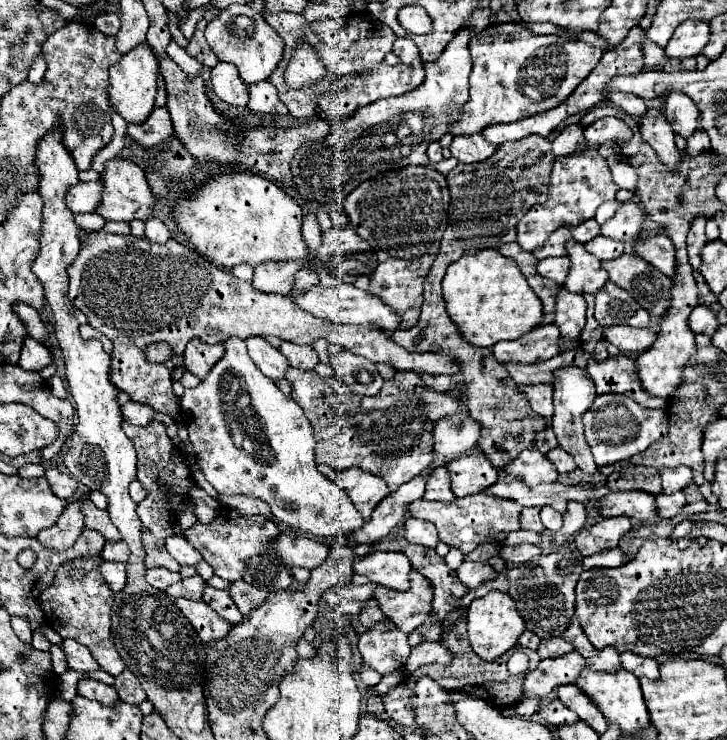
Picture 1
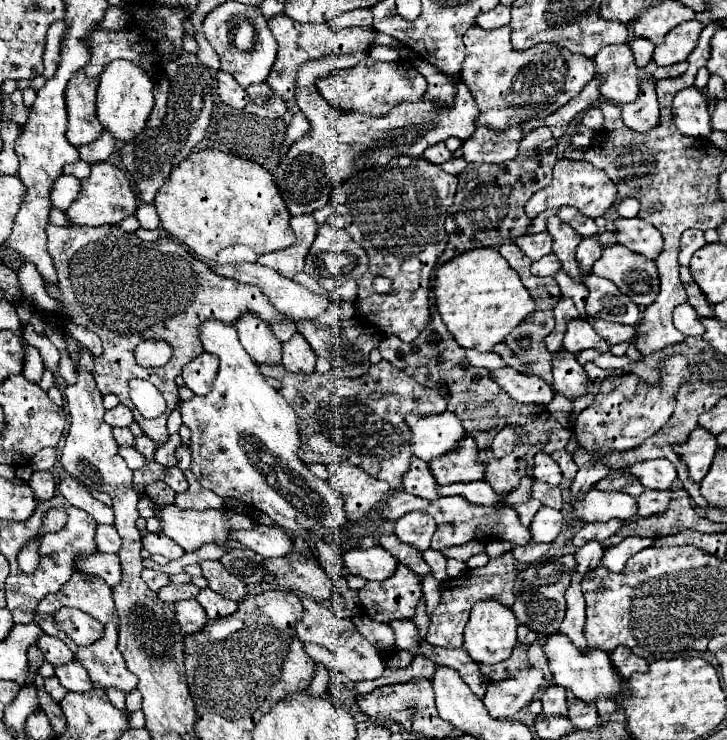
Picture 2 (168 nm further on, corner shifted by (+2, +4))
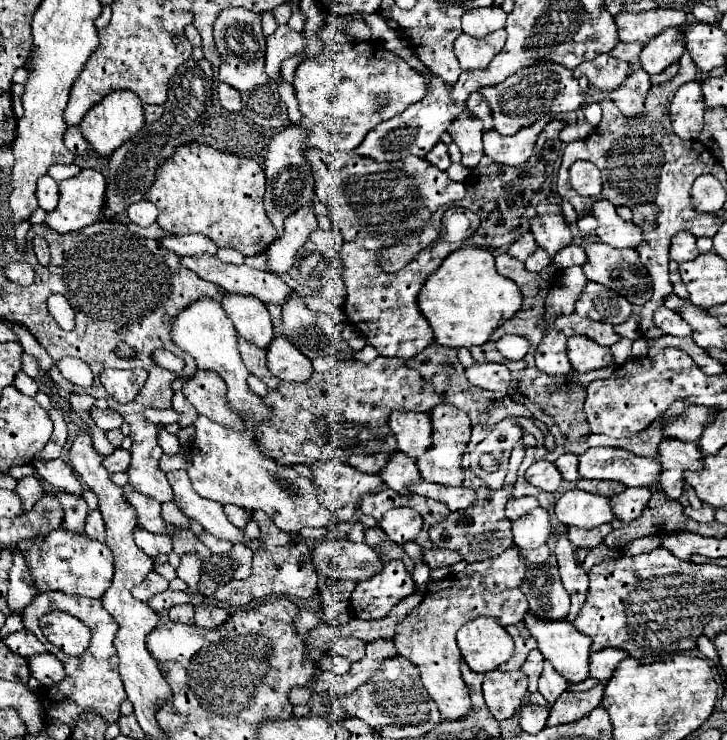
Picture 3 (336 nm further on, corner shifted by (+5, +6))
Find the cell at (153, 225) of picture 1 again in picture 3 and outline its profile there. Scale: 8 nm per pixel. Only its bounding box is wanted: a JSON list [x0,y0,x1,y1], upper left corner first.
[127,199,157,227]

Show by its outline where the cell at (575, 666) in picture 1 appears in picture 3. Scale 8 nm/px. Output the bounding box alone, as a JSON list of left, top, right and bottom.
[483,671,527,721]

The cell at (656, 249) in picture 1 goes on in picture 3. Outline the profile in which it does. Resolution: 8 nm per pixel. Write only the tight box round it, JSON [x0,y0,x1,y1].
[591,199,643,249]

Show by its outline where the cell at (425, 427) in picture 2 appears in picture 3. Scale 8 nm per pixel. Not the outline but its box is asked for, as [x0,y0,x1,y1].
[389,411,433,459]

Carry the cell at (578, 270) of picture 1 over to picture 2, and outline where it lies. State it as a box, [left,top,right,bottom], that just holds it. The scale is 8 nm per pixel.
[546,215,584,281]

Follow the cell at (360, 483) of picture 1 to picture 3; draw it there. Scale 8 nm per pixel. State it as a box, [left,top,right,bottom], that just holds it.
[311,459,385,521]

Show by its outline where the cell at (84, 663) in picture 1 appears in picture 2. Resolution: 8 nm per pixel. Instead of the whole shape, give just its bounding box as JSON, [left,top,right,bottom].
[34,635,74,665]

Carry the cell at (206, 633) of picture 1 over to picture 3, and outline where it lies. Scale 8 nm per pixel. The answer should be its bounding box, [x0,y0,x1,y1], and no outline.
[169,603,195,625]

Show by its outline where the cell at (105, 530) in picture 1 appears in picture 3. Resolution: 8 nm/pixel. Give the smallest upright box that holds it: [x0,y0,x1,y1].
[35,459,83,497]

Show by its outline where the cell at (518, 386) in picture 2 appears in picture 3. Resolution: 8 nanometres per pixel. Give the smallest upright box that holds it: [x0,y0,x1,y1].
[465,363,511,393]

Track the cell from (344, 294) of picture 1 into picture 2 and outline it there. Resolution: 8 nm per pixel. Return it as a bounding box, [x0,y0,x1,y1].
[210,263,332,321]

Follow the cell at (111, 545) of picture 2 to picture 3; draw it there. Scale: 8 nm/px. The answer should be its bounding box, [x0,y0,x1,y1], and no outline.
[85,509,105,543]

